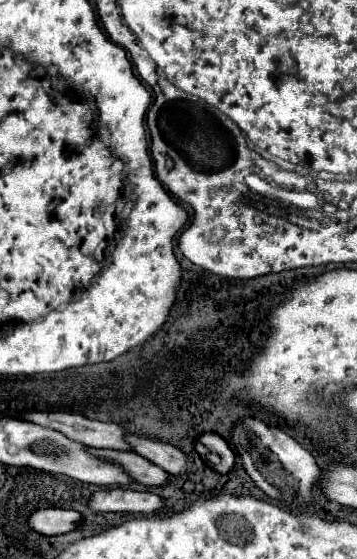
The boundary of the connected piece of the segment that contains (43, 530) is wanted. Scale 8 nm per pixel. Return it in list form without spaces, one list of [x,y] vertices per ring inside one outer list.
[[[39,509],[33,511],[27,519],[29,527],[33,527],[41,535],[61,535],[77,527],[81,515],[69,509]]]

